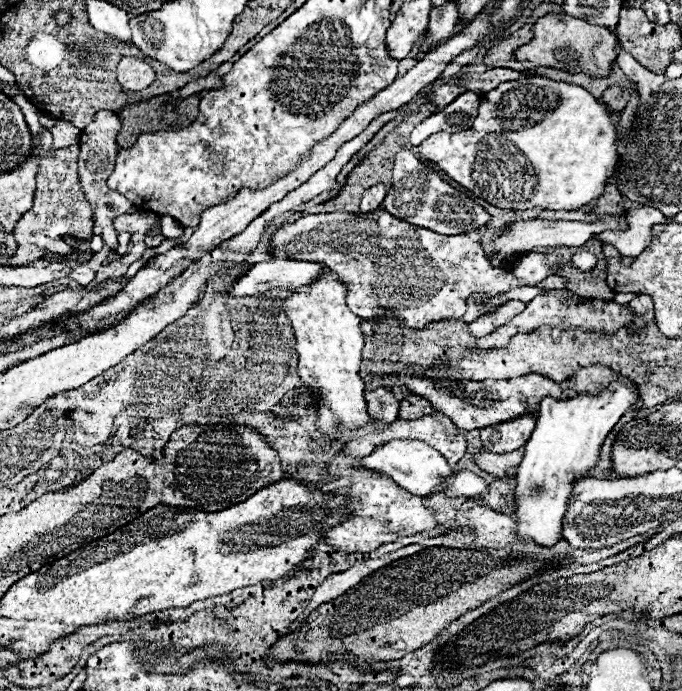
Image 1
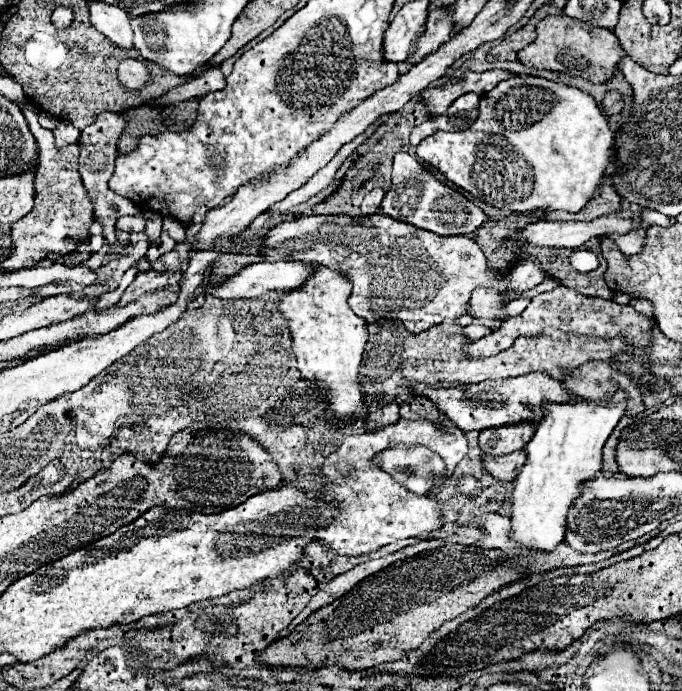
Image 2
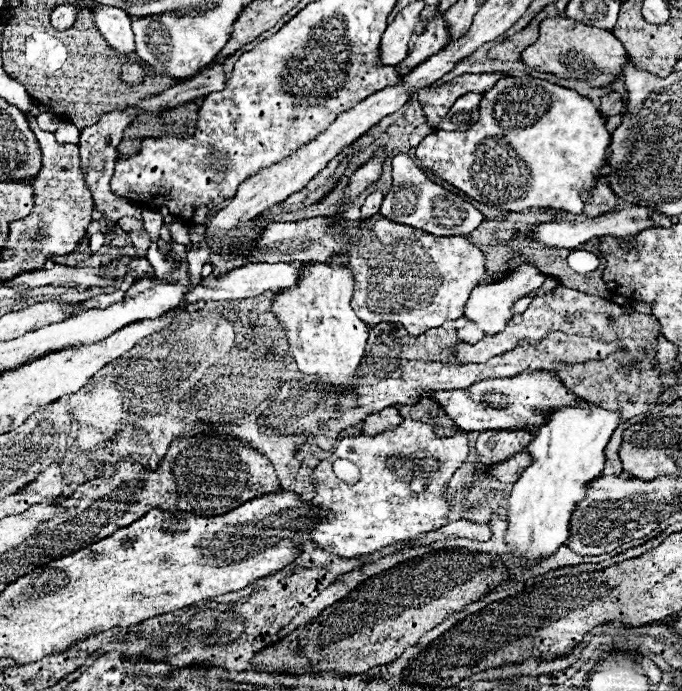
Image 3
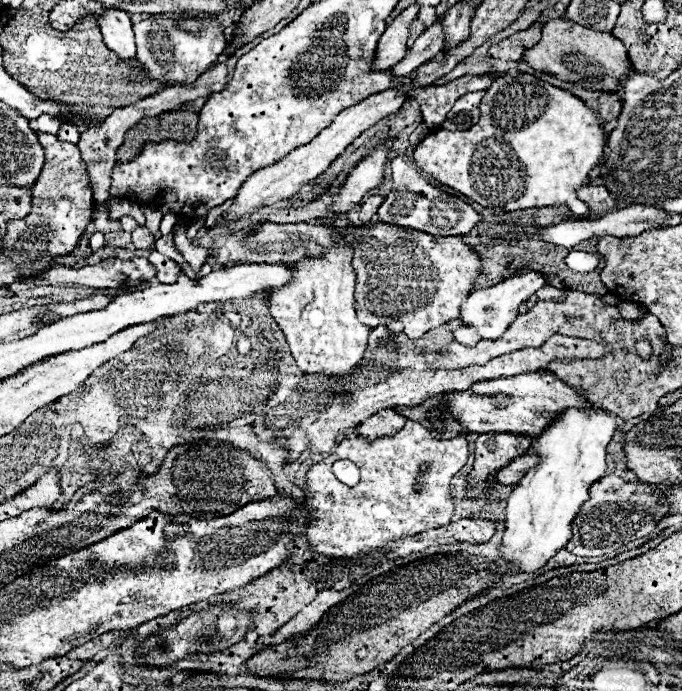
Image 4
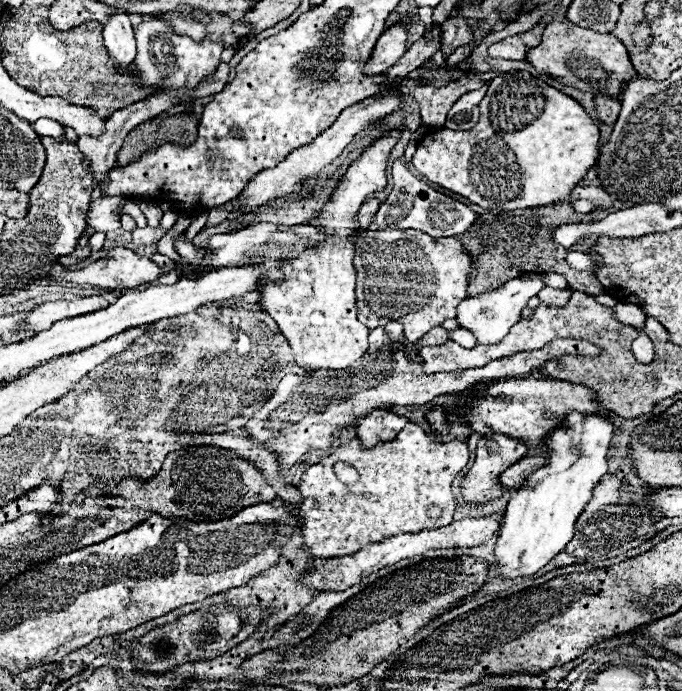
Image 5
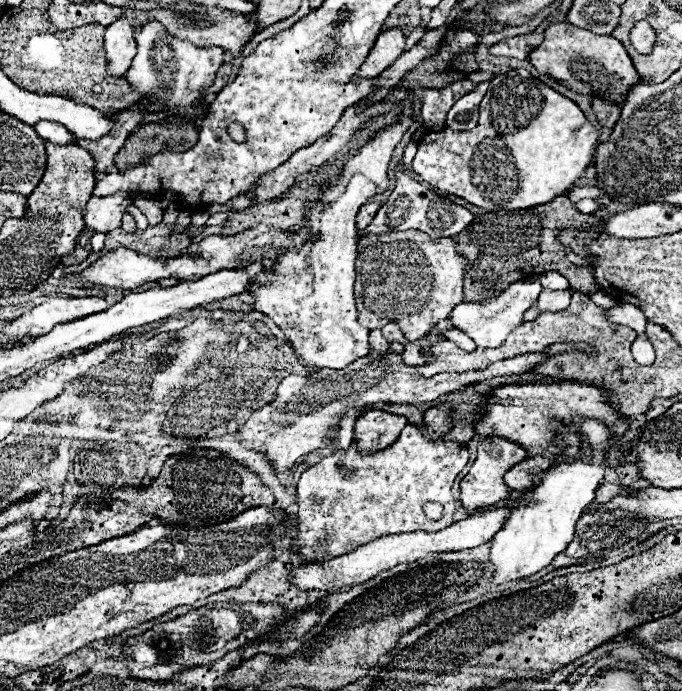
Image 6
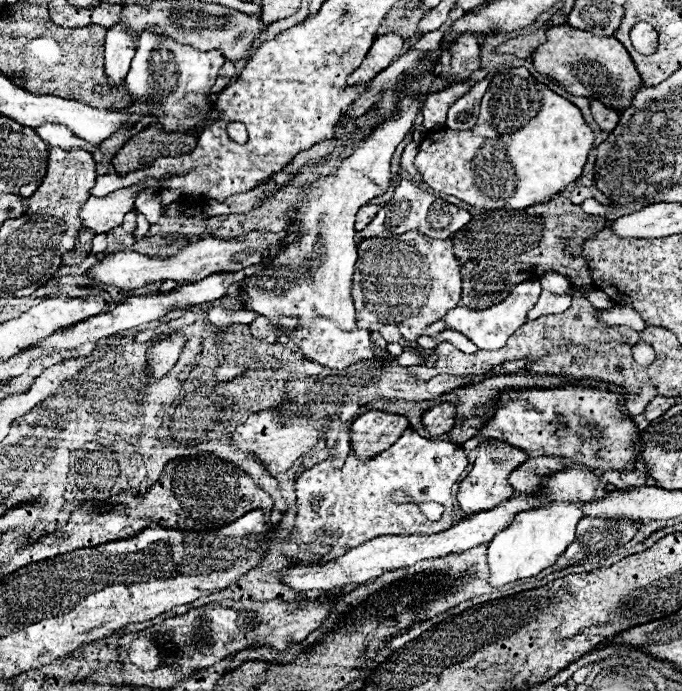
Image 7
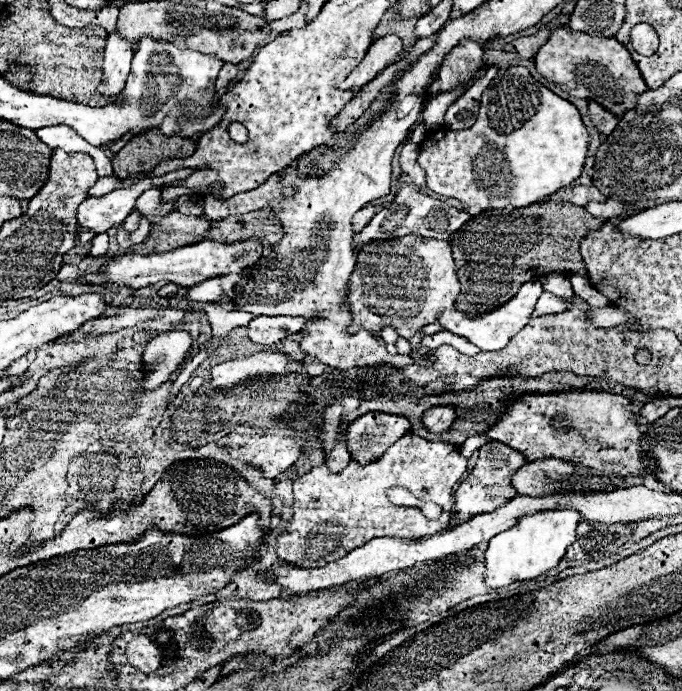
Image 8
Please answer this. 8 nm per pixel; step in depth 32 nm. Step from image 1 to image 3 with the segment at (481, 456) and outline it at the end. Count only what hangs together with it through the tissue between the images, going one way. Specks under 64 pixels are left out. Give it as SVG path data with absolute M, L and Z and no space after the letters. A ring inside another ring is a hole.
M522 452L522 454L508 458L504 464L494 466L490 470L490 474L504 484L514 484L514 480L518 480L518 476L522 474L522 468L526 468L526 464L530 464L530 456L528 456L528 452Z

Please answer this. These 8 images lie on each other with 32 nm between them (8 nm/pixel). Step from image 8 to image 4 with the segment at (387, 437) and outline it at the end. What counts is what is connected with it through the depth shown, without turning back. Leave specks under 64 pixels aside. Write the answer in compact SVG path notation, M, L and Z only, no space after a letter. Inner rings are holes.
M386 408L360 422L358 434L366 436L366 440L378 440L378 436L394 436L402 424L406 424L406 418L398 416L392 408Z

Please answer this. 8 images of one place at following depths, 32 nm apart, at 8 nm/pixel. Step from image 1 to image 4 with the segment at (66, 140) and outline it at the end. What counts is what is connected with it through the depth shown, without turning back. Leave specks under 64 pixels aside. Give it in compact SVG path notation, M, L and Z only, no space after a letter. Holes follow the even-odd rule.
M62 124L60 134L58 134L58 140L62 140L62 142L72 140L72 144L78 144L78 138L80 138L80 134L78 134L78 130L76 130L74 126L70 126L70 124Z

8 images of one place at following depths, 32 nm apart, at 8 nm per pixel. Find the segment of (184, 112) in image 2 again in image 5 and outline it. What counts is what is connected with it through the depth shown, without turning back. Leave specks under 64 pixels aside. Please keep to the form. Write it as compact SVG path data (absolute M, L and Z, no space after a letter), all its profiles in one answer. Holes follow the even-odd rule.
M174 114L166 118L156 118L136 126L124 140L116 156L116 166L126 166L138 160L148 150L162 146L164 142L180 142L180 146L194 144L198 136L198 120L192 114Z

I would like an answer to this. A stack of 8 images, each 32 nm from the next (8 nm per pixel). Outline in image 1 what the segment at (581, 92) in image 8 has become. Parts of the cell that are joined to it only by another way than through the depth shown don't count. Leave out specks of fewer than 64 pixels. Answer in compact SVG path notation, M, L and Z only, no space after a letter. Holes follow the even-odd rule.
M546 14L534 24L534 40L518 48L516 60L526 68L556 68L570 74L586 74L592 78L606 78L612 72L618 50L616 36L602 26L592 26L580 18L568 14Z

